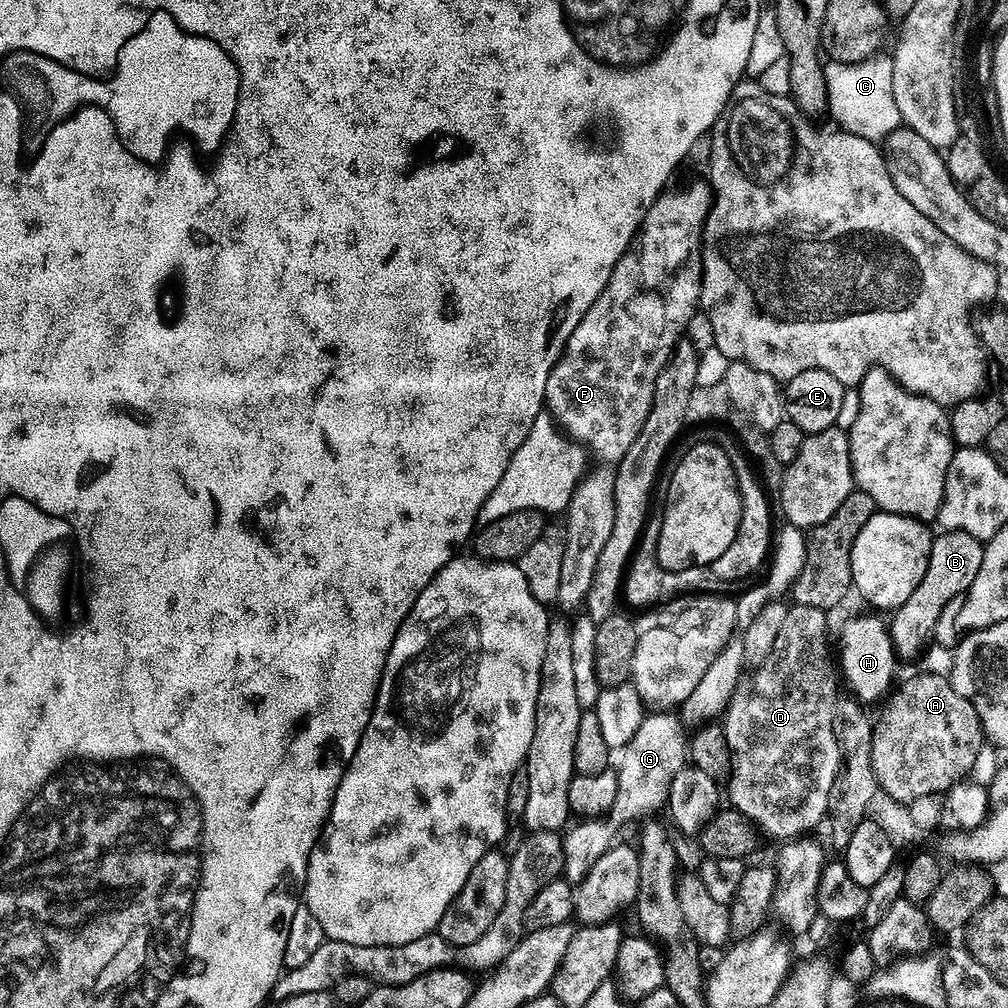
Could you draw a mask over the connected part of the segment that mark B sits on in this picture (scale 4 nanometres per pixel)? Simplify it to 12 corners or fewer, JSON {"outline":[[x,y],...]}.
{"outline":[[941,531],[914,594],[891,613],[892,643],[919,657],[946,602],[982,567],[984,544]]}

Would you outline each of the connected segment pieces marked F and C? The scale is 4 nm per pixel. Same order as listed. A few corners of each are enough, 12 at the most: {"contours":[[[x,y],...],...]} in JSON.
{"contours":[[[664,190],[546,378],[615,465],[700,303],[712,190]],[[893,62],[824,66],[828,112],[875,144],[901,127]]]}

